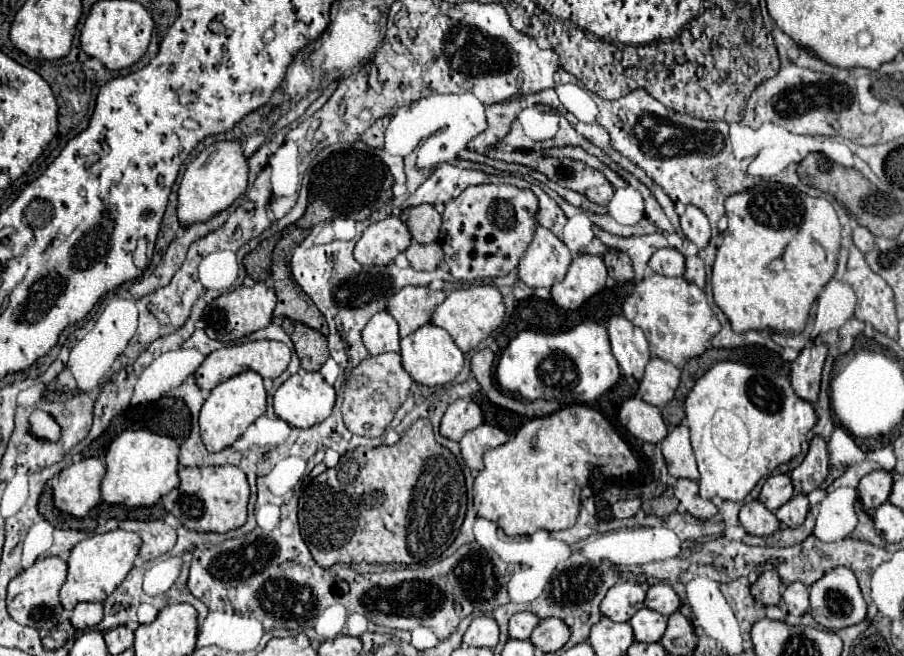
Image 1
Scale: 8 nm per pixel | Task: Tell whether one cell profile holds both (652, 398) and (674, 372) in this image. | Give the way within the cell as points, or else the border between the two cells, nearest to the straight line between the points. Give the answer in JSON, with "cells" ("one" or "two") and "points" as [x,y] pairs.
{"cells":"one","points":[[653,395]]}

